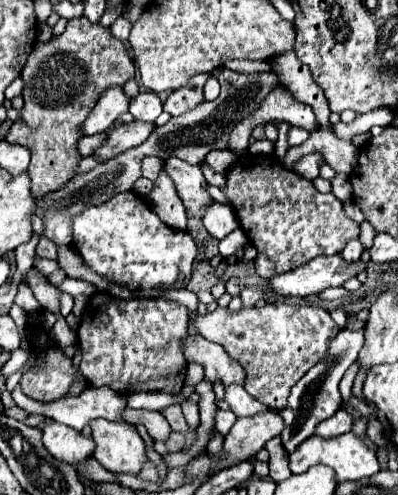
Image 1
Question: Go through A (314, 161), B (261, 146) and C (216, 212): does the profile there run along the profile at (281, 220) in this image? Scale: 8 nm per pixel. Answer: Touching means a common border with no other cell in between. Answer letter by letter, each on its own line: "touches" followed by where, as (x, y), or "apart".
A: touches (301, 176)
B: touches (259, 154)
C: touches (235, 214)

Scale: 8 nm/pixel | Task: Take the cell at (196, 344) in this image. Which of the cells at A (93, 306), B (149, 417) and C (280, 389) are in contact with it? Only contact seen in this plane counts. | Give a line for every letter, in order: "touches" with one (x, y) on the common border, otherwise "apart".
A: touches (183, 349)
B: apart
C: touches (227, 355)

